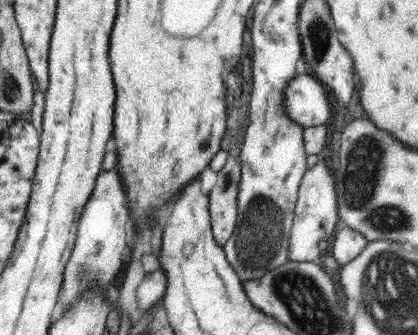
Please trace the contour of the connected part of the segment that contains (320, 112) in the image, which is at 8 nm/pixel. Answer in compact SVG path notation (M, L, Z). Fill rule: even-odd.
M302 69L281 90L281 108L289 120L302 128L326 125L332 113L332 100L320 81Z

